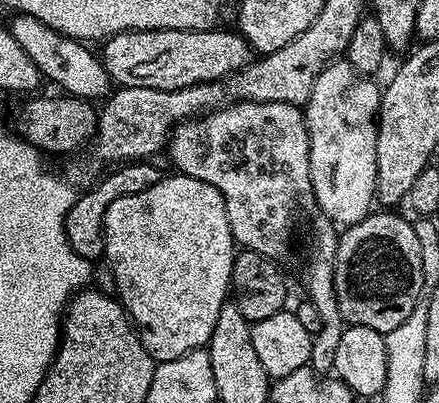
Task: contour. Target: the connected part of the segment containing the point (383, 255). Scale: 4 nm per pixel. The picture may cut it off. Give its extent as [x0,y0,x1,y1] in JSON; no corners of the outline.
[332,211,421,335]

